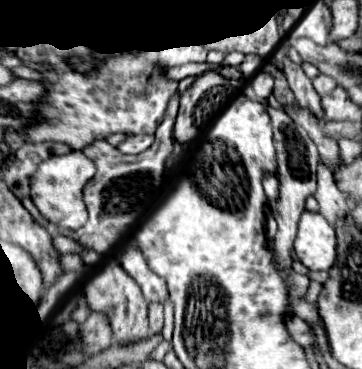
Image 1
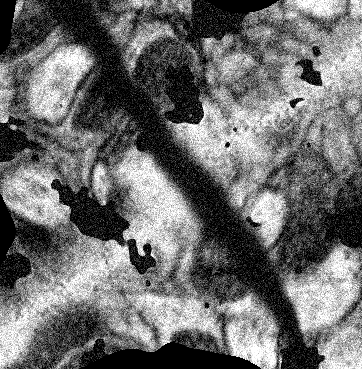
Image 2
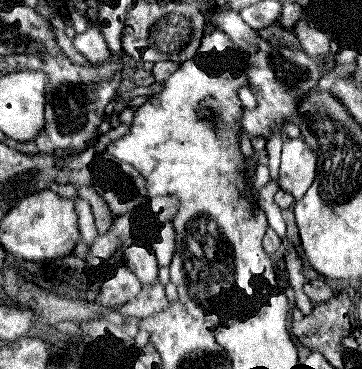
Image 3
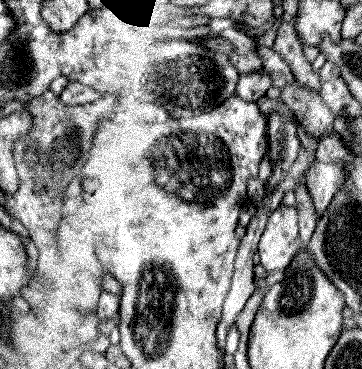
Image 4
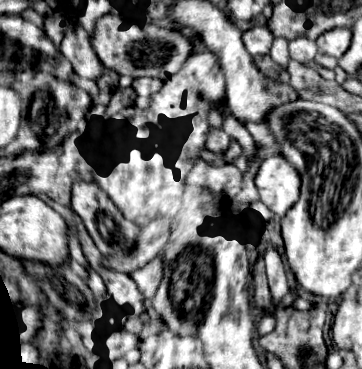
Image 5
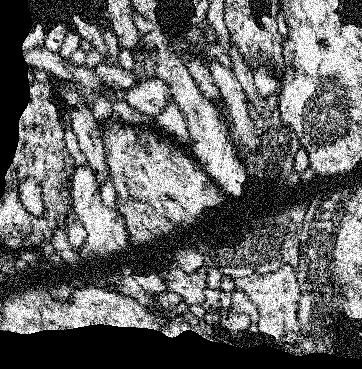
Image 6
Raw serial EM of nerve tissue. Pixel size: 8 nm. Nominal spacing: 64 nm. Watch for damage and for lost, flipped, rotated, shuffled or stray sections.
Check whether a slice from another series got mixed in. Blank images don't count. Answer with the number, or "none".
6

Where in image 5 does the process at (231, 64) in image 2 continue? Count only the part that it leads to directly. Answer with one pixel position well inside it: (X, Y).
(247, 3)

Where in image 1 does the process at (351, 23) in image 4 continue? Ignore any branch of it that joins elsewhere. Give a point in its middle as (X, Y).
(344, 11)

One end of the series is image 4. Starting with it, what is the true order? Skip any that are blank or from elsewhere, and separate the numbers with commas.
4, 1, 2, 3, 5

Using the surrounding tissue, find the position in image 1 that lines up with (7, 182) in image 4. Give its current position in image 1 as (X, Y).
(74, 218)

